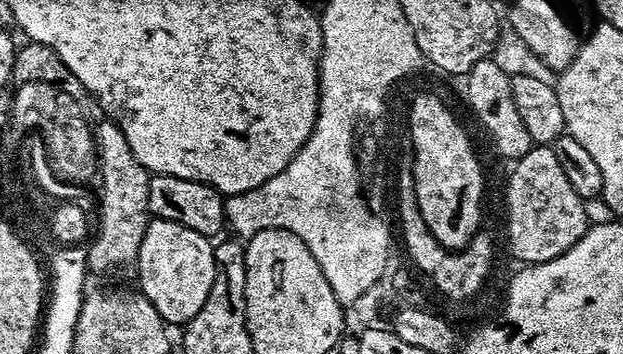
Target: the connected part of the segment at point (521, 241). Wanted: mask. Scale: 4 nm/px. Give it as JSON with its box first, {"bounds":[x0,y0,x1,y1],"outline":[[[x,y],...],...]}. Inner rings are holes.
{"bounds":[506,146,588,265],"outline":[[[535,146],[528,150],[528,154],[524,154],[520,159],[513,161],[510,172],[510,181],[506,184],[506,240],[510,243],[510,252],[516,259],[522,260],[523,265],[543,264],[552,258],[556,258],[560,254],[564,254],[578,239],[586,232],[588,221],[586,218],[586,201],[583,200],[580,194],[576,194],[576,190],[572,190],[572,182],[568,182],[568,177],[564,175],[563,168],[560,167],[560,162],[556,158],[553,147],[550,146]]]}

